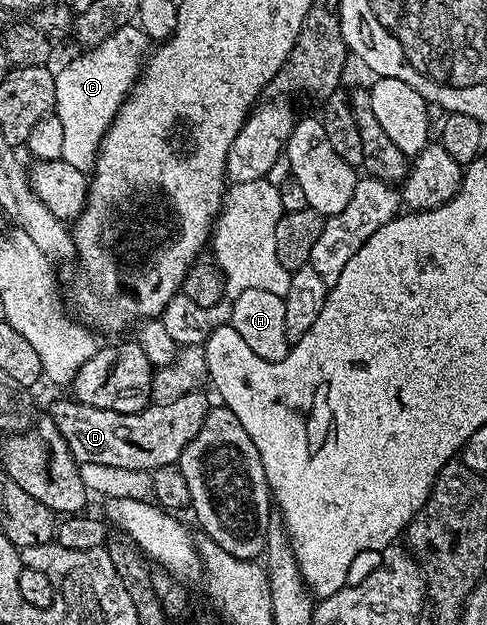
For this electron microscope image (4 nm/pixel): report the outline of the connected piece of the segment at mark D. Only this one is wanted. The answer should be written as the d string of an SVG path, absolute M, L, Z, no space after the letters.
M199 391L184 394L175 402L151 403L135 413L101 409L69 399L56 402L48 409L48 416L56 423L56 431L60 431L64 443L68 443L68 451L79 466L103 465L149 473L156 467L177 463L184 447L196 439L196 433L212 407L204 394Z

